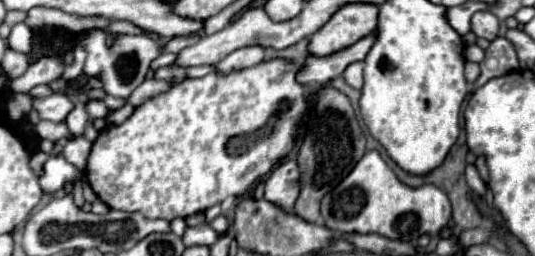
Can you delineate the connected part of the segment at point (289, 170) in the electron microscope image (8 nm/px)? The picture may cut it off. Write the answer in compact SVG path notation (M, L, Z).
M285 160L265 180L265 200L275 204L285 212L293 212L301 184L299 184L299 166L295 160Z

